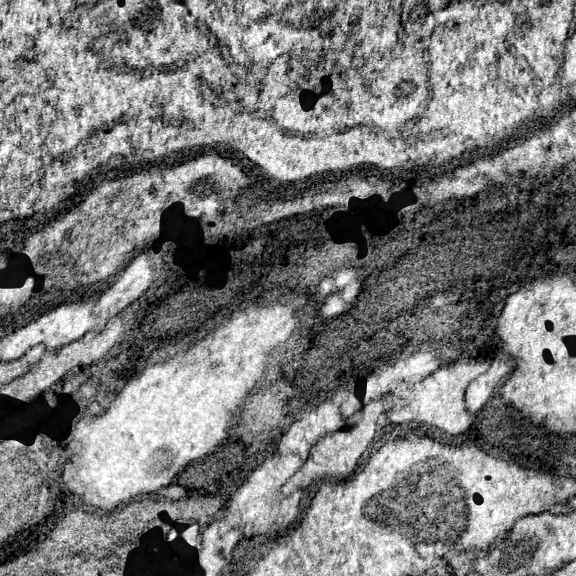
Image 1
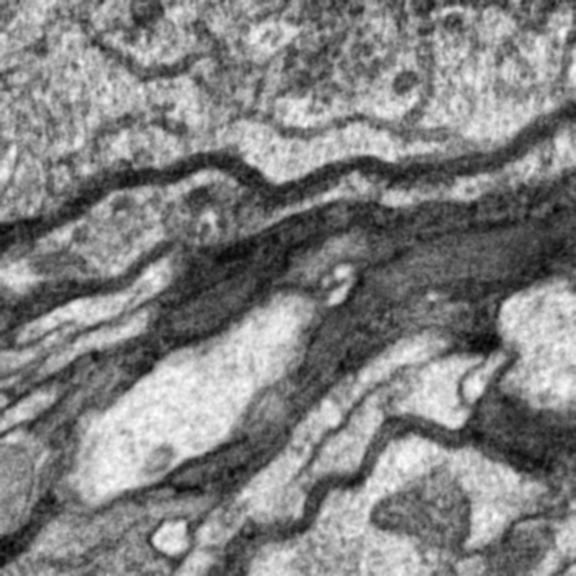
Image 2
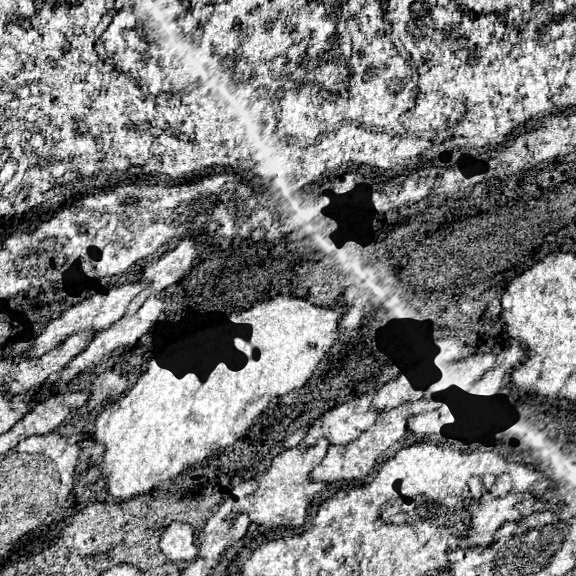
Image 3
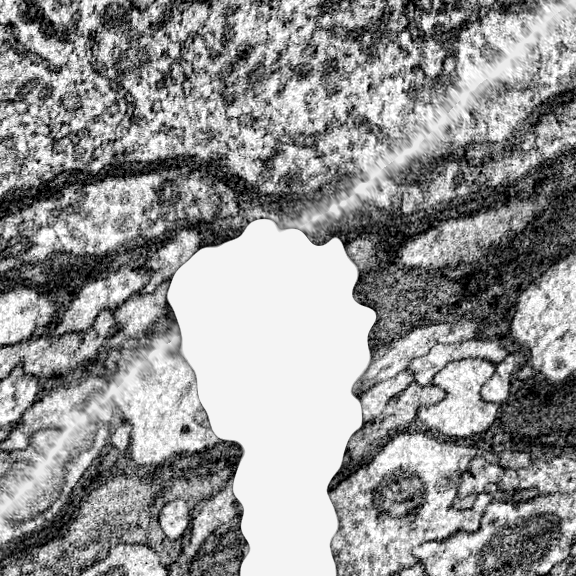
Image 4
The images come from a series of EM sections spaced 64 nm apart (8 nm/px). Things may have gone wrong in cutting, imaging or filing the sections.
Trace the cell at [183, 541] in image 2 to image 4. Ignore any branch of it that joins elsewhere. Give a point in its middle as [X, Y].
[174, 518]

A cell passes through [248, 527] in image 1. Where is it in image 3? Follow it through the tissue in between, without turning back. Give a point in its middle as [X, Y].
[284, 493]

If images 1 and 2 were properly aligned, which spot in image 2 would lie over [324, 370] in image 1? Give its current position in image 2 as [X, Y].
[324, 364]

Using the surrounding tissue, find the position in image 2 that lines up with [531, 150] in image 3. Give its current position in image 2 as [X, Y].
[541, 159]

